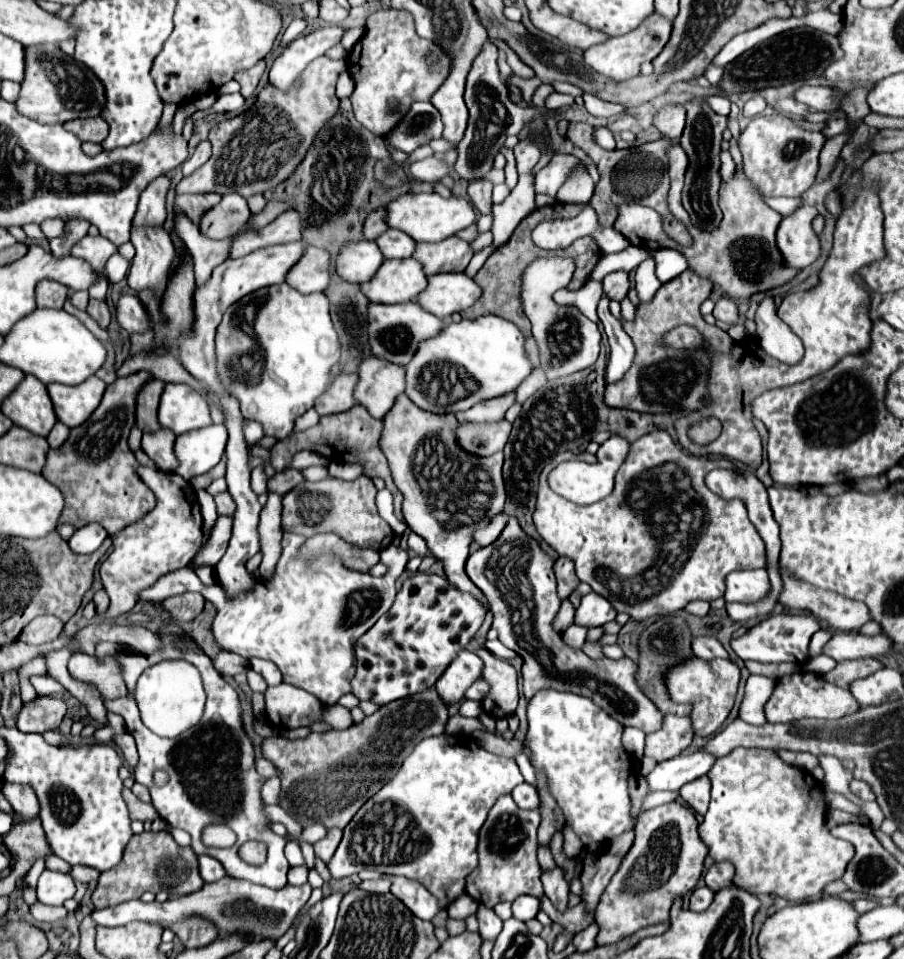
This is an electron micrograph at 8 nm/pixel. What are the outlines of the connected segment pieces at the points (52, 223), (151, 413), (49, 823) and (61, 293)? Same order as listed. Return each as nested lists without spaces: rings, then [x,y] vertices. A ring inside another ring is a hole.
[[[47,219],[39,227],[41,227],[41,231],[43,231],[43,235],[47,239],[53,239],[55,235],[61,235],[63,233],[63,221],[61,219]]]
[[[151,377],[137,395],[137,409],[135,409],[135,425],[147,433],[147,431],[157,431],[161,429],[159,421],[157,421],[157,407],[159,407],[159,399],[163,393],[165,383],[161,379]]]
[[[7,729],[5,739],[13,755],[7,757],[3,779],[29,783],[35,789],[51,851],[69,865],[87,865],[97,871],[115,867],[133,835],[129,811],[121,797],[123,781],[117,775],[123,761],[115,747],[99,743],[79,749],[53,747],[45,743],[41,735],[27,735],[17,729]]]
[[[39,281],[35,287],[35,301],[37,307],[51,307],[51,309],[63,309],[63,303],[67,299],[69,289],[57,281]]]

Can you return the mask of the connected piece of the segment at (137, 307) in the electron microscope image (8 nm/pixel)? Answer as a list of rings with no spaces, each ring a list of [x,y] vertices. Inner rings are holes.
[[[121,295],[115,307],[117,323],[127,333],[143,333],[149,329],[149,317],[143,305],[139,303],[137,295]]]

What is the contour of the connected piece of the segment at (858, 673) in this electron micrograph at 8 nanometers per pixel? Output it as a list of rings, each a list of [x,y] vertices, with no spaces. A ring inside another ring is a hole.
[[[851,659],[851,661],[839,661],[837,667],[833,671],[829,671],[825,675],[825,679],[833,685],[845,687],[853,681],[853,679],[861,679],[867,677],[879,669],[883,669],[885,665],[879,659]]]

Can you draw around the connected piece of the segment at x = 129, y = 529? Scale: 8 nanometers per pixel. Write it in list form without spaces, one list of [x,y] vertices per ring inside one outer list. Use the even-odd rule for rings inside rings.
[[[139,467],[139,477],[143,479],[143,483],[149,483],[149,489],[157,497],[157,505],[145,517],[111,535],[113,553],[101,563],[99,569],[103,587],[111,599],[111,607],[105,613],[109,619],[129,613],[141,601],[139,593],[155,585],[159,577],[187,567],[199,551],[203,539],[203,519],[189,481],[171,471],[163,473],[149,467]]]

